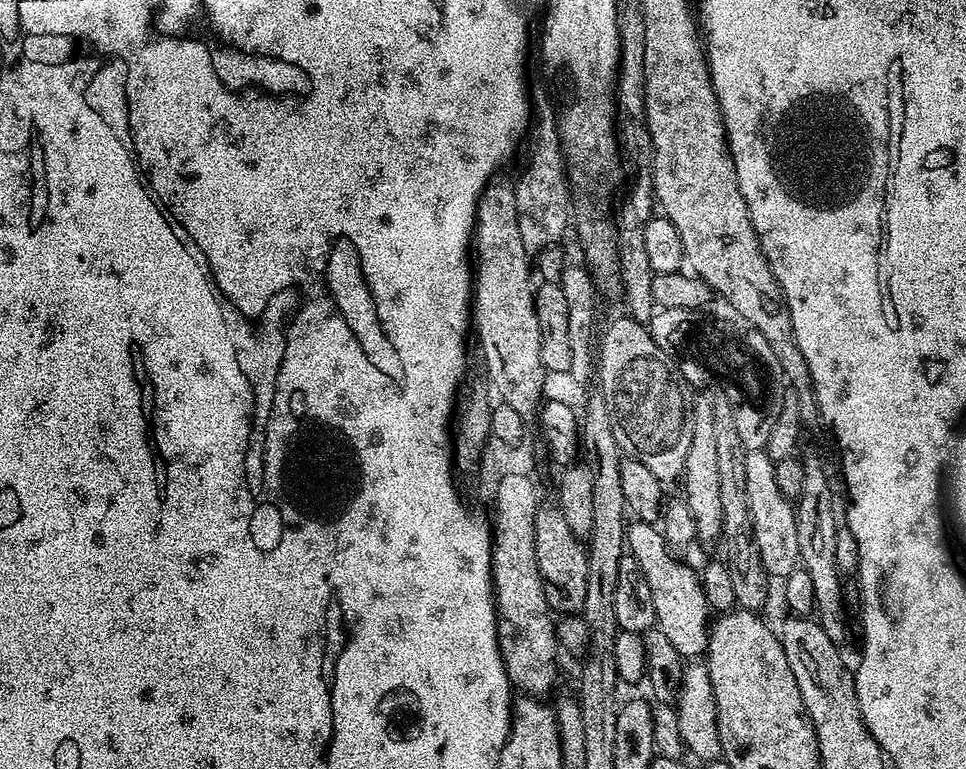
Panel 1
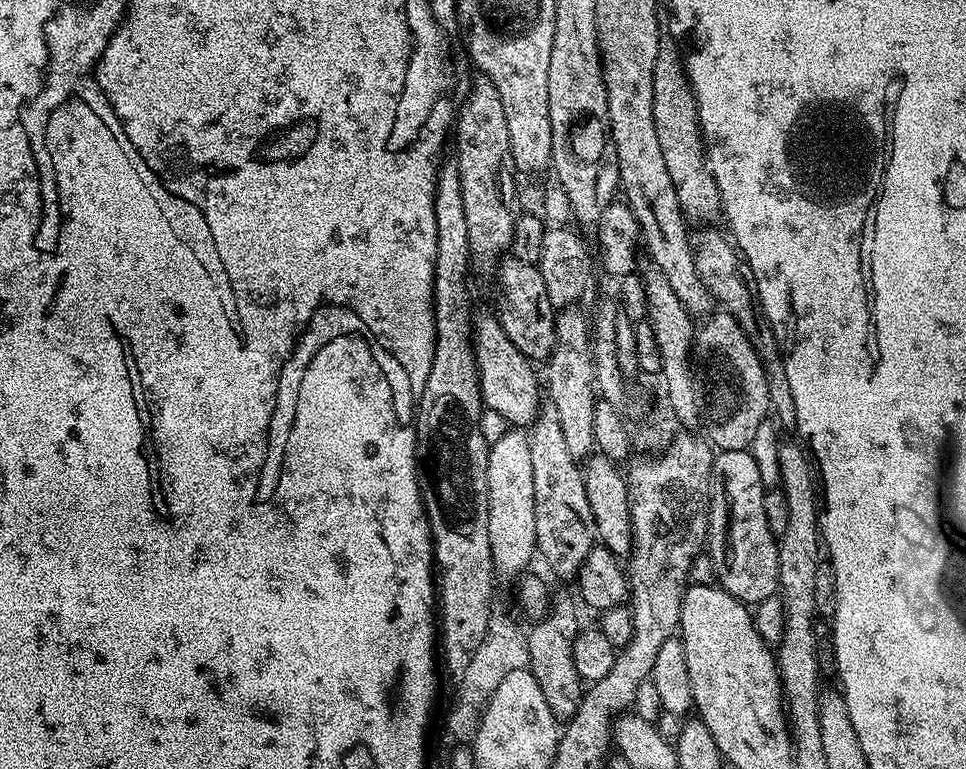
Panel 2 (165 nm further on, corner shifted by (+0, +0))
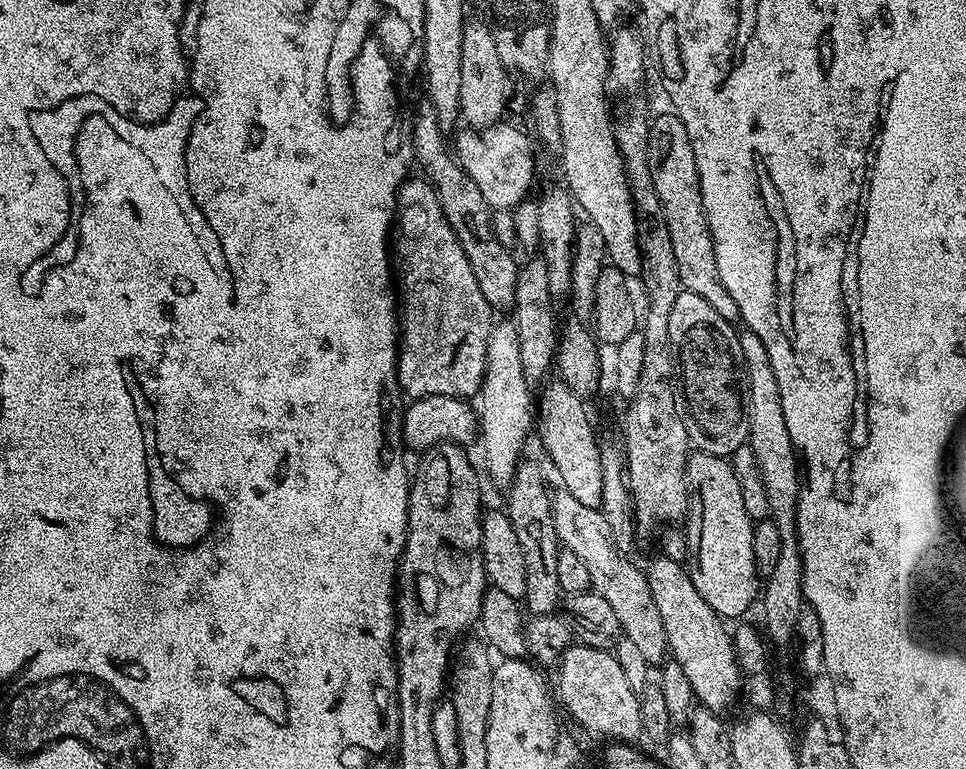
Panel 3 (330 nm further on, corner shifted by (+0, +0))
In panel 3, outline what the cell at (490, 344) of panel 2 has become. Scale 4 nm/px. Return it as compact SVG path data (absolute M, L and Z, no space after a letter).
M405 179L400 186L398 197L398 219L394 224L394 232L400 235L400 268L404 271L404 300L402 296L402 331L398 336L398 363L396 365L396 378L398 388L405 397L417 398L428 395L450 395L459 398L472 398L480 391L484 383L484 367L488 362L488 341L486 337L492 333L494 323L494 309L491 304L486 302L482 290L478 286L478 278L474 278L474 270L470 270L470 262L462 250L460 240L456 237L455 227L446 218L446 214L440 205L440 199L436 189L432 187L427 179L412 180Z

